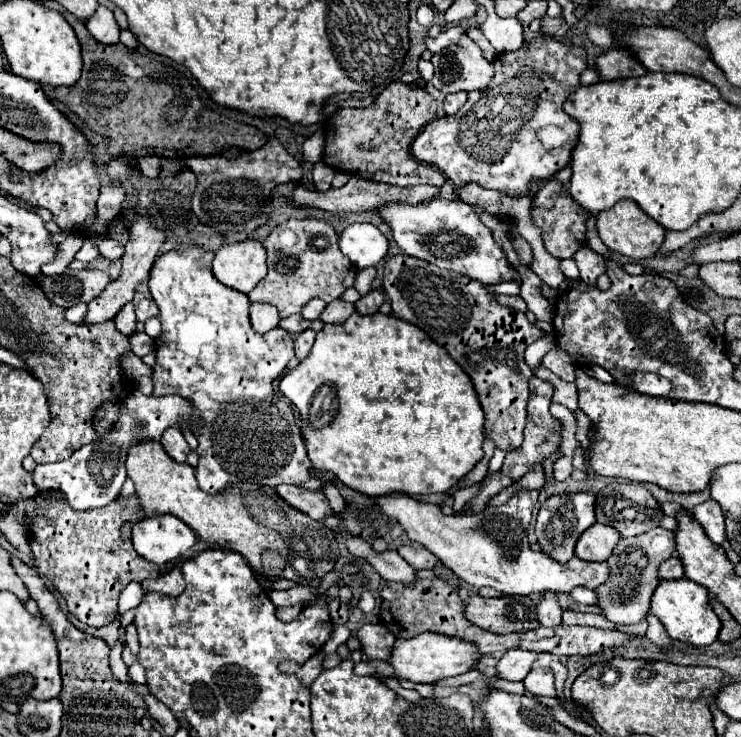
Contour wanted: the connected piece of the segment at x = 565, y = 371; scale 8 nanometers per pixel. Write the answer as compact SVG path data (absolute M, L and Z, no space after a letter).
M554 347L552 351L548 351L542 359L542 365L548 367L554 375L558 375L564 381L574 381L576 379L574 363L568 357L568 353L564 353L564 349L560 349L560 347Z

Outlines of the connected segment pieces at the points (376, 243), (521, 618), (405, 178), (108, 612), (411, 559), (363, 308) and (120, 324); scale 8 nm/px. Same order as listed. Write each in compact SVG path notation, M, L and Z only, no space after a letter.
M354 223L340 237L342 253L358 267L378 265L388 255L388 239L370 223Z
M474 595L464 603L464 617L476 627L498 635L530 631L540 625L536 619L536 605L528 597L518 595L502 599Z
M396 81L378 99L374 99L372 105L342 107L334 113L332 121L324 129L324 155L332 155L332 167L334 163L342 163L344 173L356 173L372 181L384 181L402 187L422 183L442 187L446 181L444 175L440 175L436 167L418 163L410 153L412 141L426 123L434 121L436 109L436 101L424 89Z
M36 495L36 517L30 533L30 565L38 575L46 577L52 587L66 599L68 611L90 627L102 627L118 617L118 595L132 581L158 577L158 567L144 561L132 547L132 541L122 541L120 529L124 523L144 519L138 495L122 499L118 495L106 507L90 511L74 511L66 497Z
M402 545L398 547L398 553L414 567L414 569L434 569L438 559L428 553L424 547L412 547L412 545Z
M374 289L374 291L366 293L364 297L360 297L360 301L356 303L356 313L358 313L358 315L378 313L382 303L384 303L384 291L382 291L382 289Z
M132 303L124 305L124 309L120 309L120 313L114 317L114 325L116 325L116 331L120 331L126 337L130 337L136 331L136 313L134 313Z

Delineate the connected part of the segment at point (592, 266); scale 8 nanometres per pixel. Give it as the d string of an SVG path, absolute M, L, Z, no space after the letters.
M580 247L574 253L574 261L580 269L580 279L584 283L596 283L596 279L606 271L606 259L596 255L590 247Z

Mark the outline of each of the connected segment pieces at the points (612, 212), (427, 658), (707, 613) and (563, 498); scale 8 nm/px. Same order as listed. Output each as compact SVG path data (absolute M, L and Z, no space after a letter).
M622 199L618 201L614 207L606 209L606 211L600 211L596 215L596 227L598 227L598 235L600 239L604 241L604 245L610 249L610 251L616 251L620 255L626 255L626 257L632 257L636 261L640 259L648 259L652 255L656 255L656 251L660 249L660 245L664 243L664 235L666 235L666 229L662 225L658 225L656 221L652 221L652 217L648 217L640 207L638 203L630 201L630 199Z
M420 633L412 639L394 643L390 665L394 667L398 679L408 679L412 683L434 683L474 669L478 659L480 659L480 651L476 649L476 645L464 639L448 637L440 633Z
M690 579L664 581L664 585L658 585L650 601L650 615L658 617L658 621L664 625L666 633L672 639L678 639L690 645L698 645L698 647L712 645L720 633L720 619L710 607L708 589L700 587Z
M592 493L550 495L544 501L544 505L540 507L538 517L536 517L536 537L538 537L538 543L542 545L542 551L548 553L550 557L554 557L556 561L572 559L574 545L576 545L580 533L584 533L584 529L588 529L590 525L596 523L594 501L596 501L596 497Z

